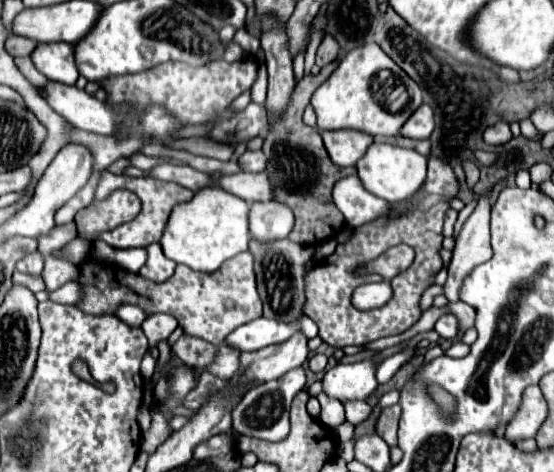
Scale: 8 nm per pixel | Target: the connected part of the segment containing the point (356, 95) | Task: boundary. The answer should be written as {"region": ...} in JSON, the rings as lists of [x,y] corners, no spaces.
{"region":[[[363,44],[359,48],[353,48],[345,54],[337,70],[315,90],[311,104],[317,112],[317,128],[319,130],[341,130],[341,128],[355,128],[361,132],[367,132],[371,136],[383,134],[383,136],[395,136],[399,134],[401,126],[407,122],[407,118],[421,106],[421,88],[403,72],[383,50],[379,44]]]}

